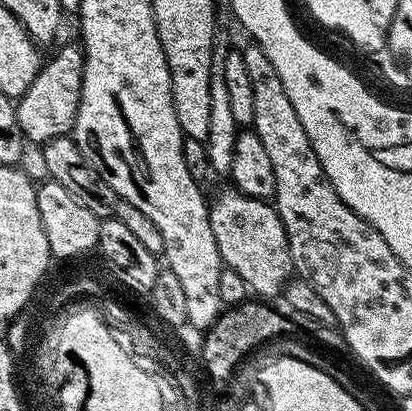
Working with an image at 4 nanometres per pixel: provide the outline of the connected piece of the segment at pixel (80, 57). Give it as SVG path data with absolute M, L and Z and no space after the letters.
M64 46L52 59L41 65L34 84L16 102L18 124L25 139L32 144L43 144L55 138L67 138L73 133L78 116L84 79L84 47Z

